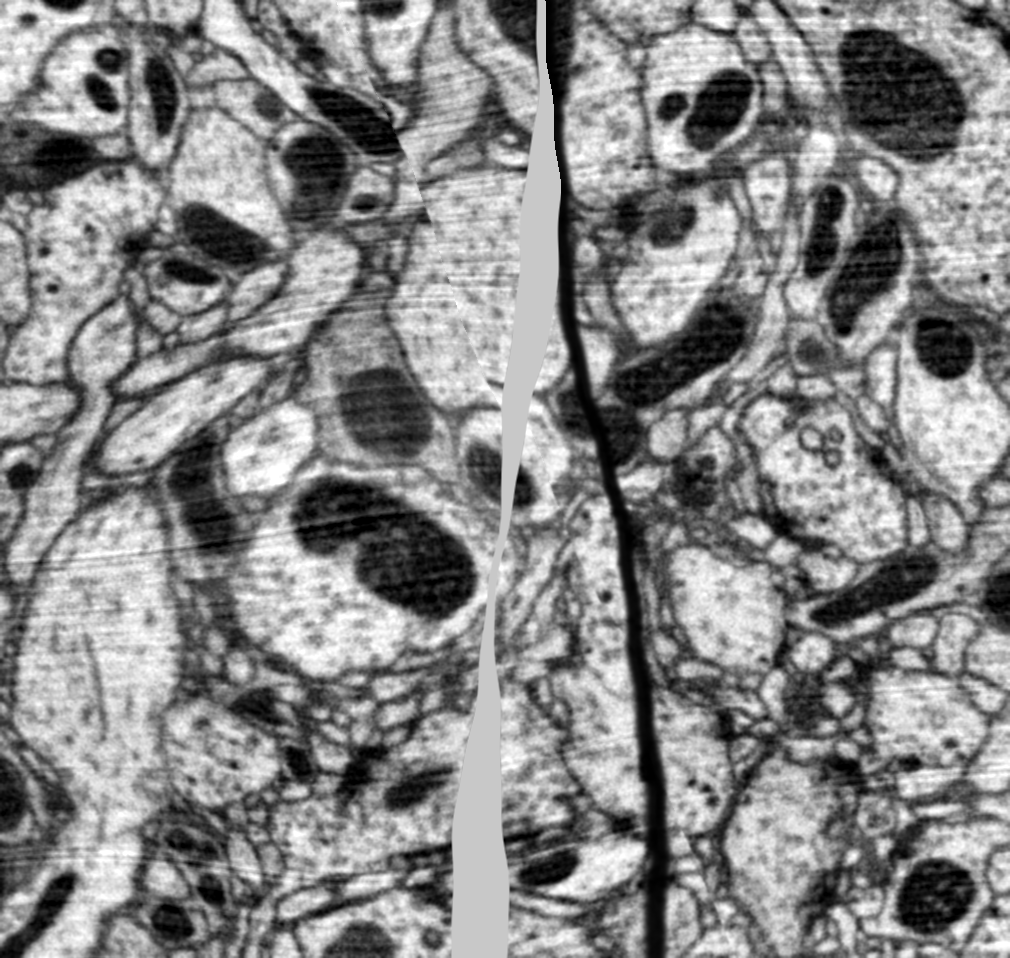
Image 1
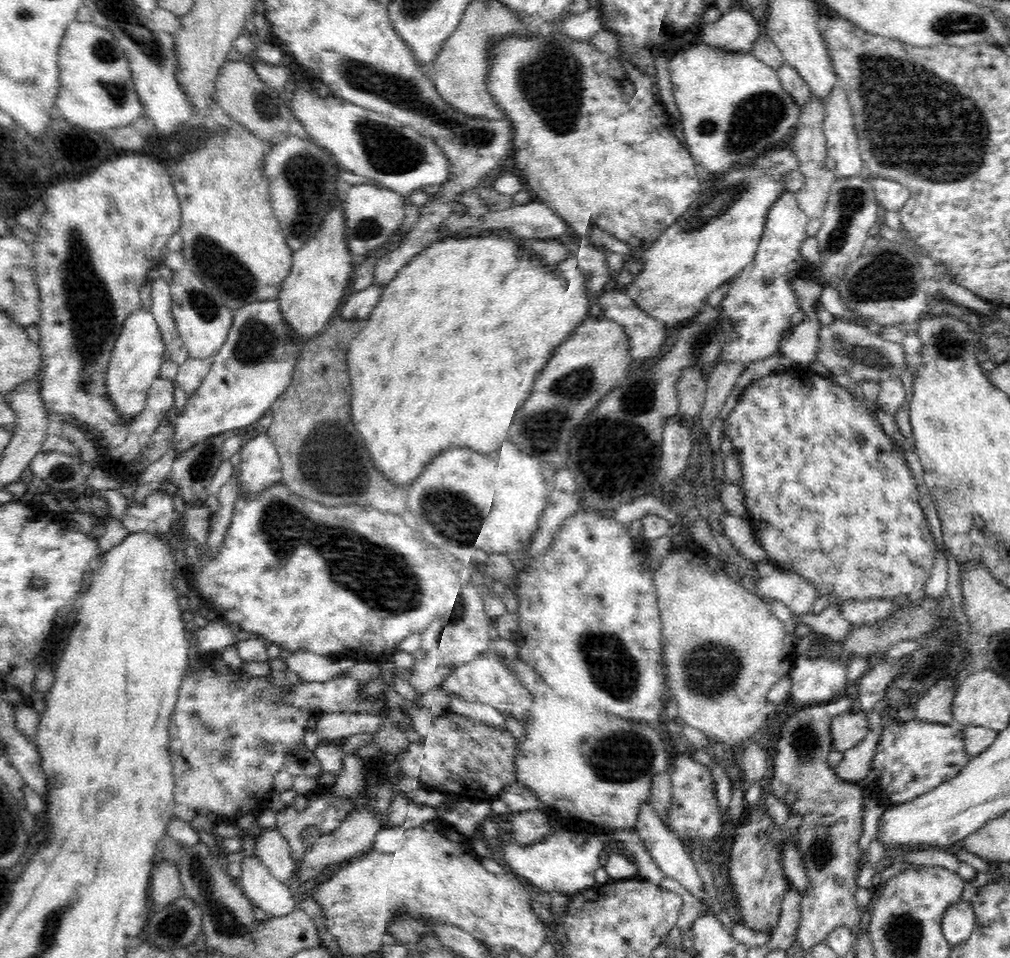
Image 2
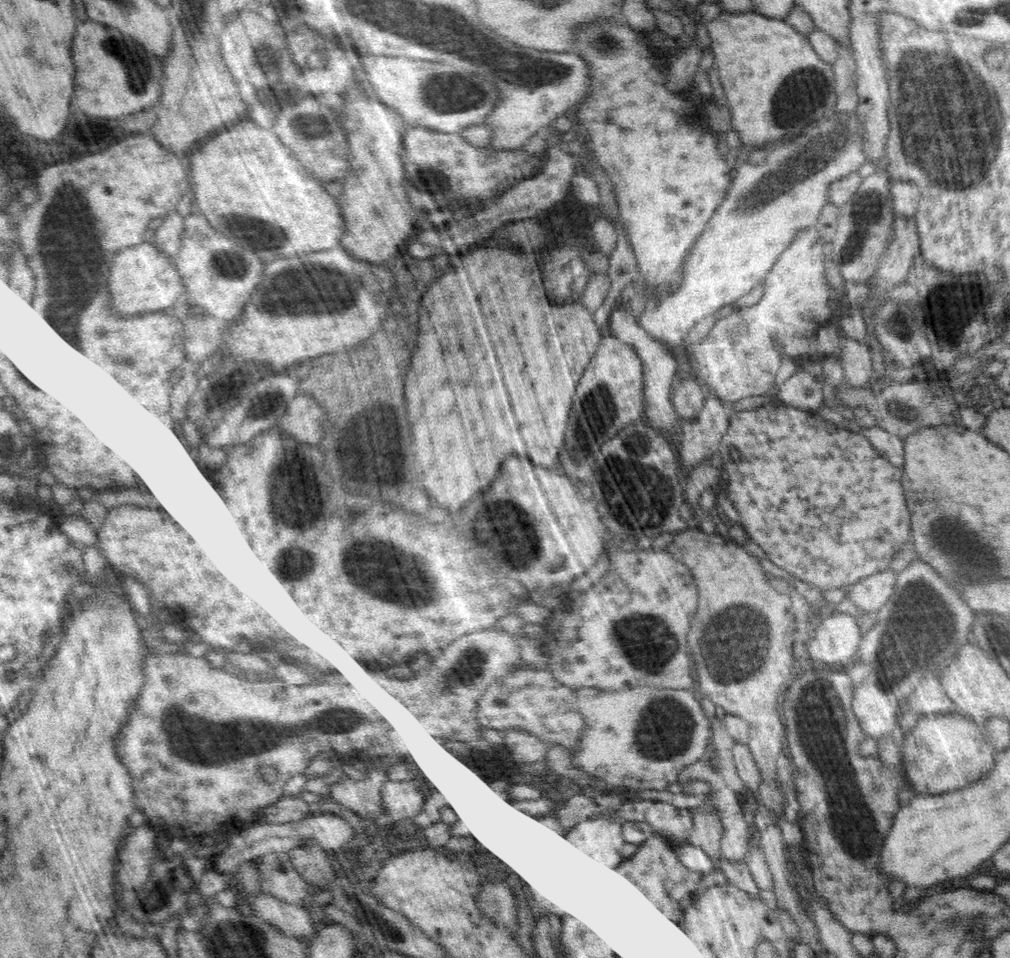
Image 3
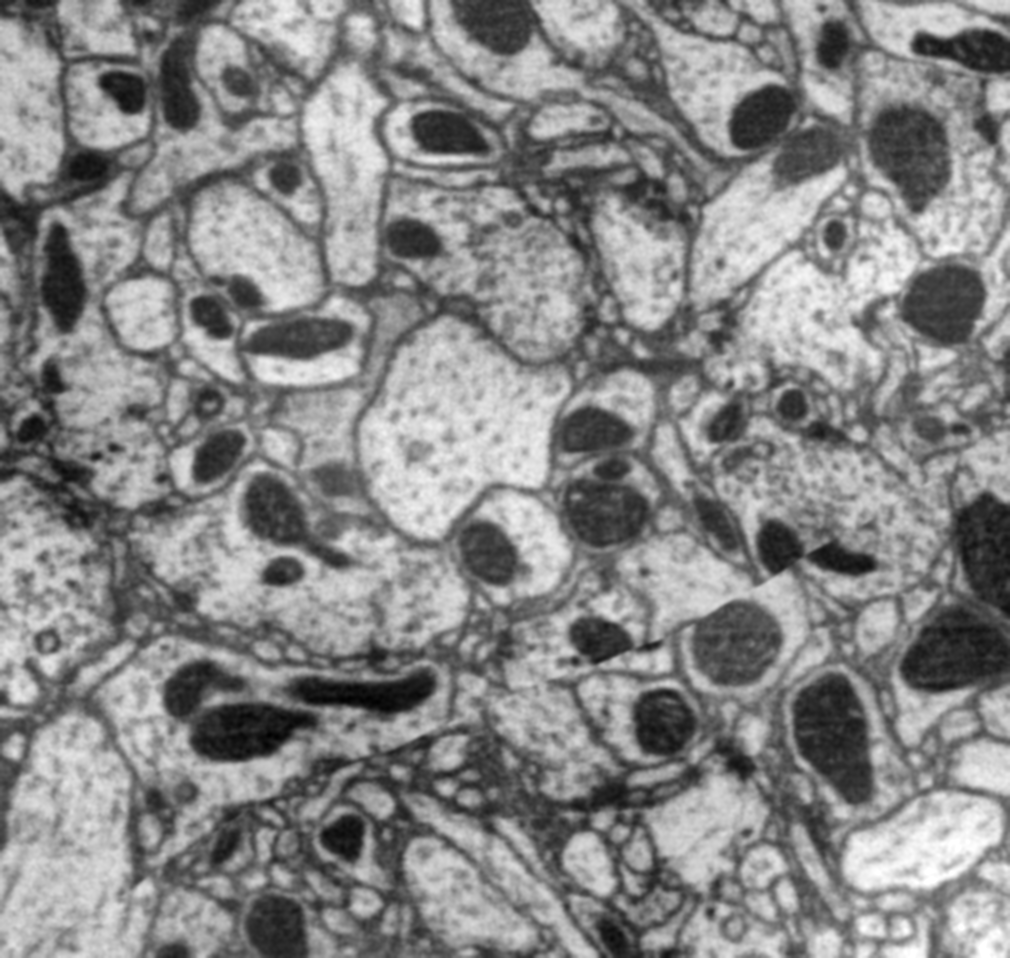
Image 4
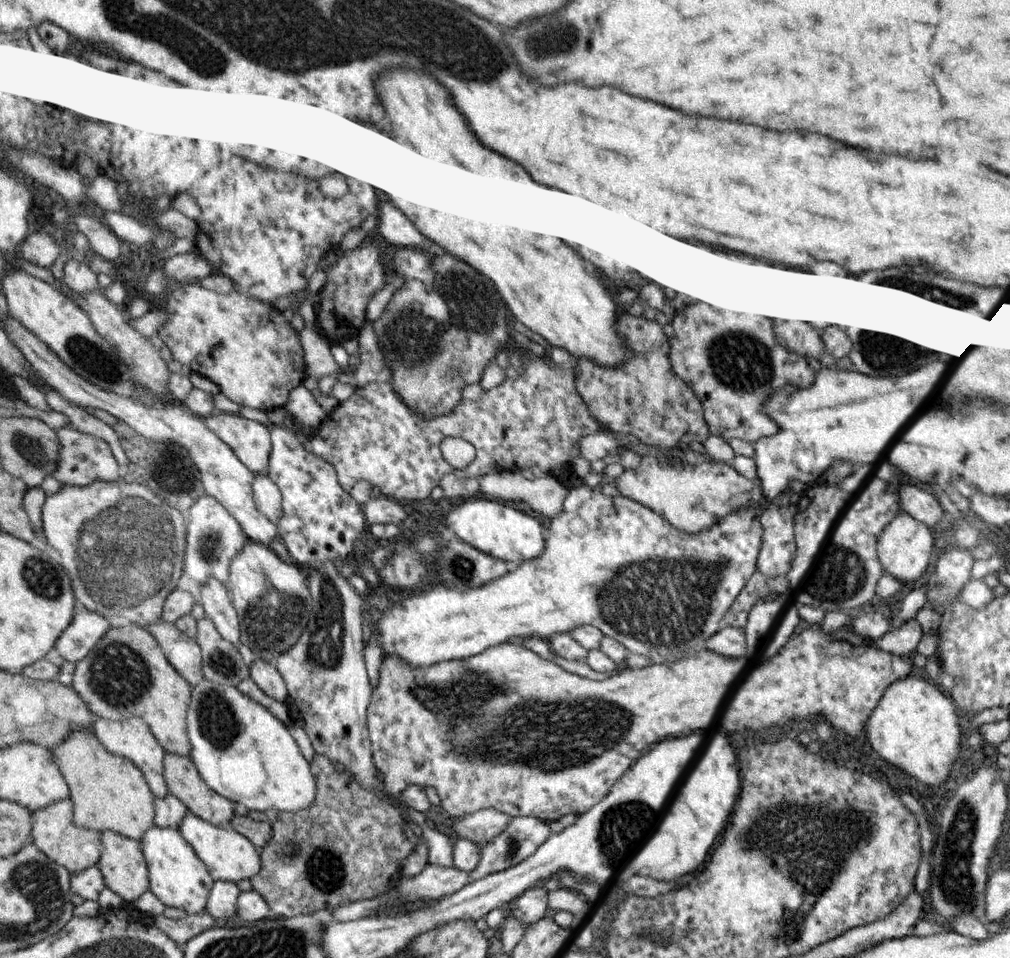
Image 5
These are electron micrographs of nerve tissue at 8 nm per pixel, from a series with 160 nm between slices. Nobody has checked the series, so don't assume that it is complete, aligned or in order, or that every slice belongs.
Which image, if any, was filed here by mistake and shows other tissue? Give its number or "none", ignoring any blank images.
5

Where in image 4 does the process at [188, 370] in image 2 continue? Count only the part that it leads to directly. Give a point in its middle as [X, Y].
[179, 397]

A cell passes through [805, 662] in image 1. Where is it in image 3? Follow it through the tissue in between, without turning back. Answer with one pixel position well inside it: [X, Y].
[838, 638]

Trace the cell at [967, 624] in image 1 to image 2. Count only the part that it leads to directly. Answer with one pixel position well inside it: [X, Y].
[934, 707]

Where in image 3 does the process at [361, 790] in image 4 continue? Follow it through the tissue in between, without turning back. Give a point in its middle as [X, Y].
[330, 830]

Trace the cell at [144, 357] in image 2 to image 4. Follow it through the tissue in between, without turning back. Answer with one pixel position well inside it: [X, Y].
[144, 311]

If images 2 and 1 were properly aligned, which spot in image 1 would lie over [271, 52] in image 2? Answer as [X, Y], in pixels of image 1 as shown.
[262, 53]

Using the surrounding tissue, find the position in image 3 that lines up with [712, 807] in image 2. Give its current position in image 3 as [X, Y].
[737, 780]

